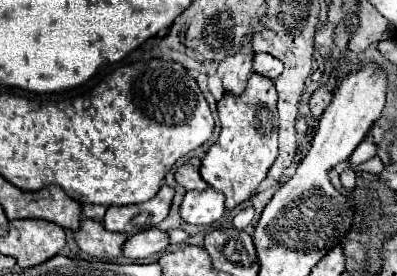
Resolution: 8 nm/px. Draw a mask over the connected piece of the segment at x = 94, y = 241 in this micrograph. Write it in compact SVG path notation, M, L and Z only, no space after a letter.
M81 218L79 230L73 232L77 246L93 258L119 258L127 236L119 232L107 232L101 222Z

